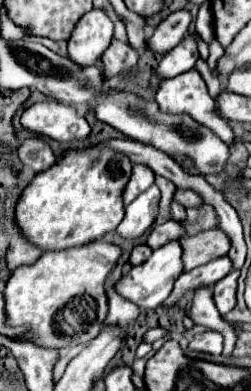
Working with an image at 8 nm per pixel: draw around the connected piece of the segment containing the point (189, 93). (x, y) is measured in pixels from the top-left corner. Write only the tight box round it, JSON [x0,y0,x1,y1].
[155,69,233,143]

